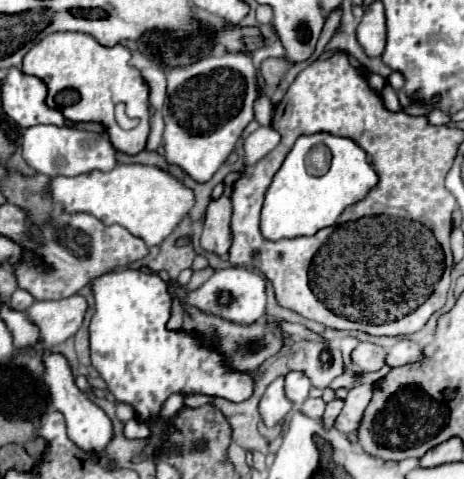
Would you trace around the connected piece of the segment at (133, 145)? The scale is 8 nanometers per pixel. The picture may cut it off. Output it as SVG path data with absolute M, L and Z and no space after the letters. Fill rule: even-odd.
M51 33L23 57L23 73L47 83L47 105L59 109L69 121L103 123L113 147L127 155L137 155L145 149L149 135L149 89L143 83L141 73L131 65L131 53L127 47L103 47L87 33ZM117 103L125 103L129 117L139 119L135 129L125 131L117 125L113 115Z

